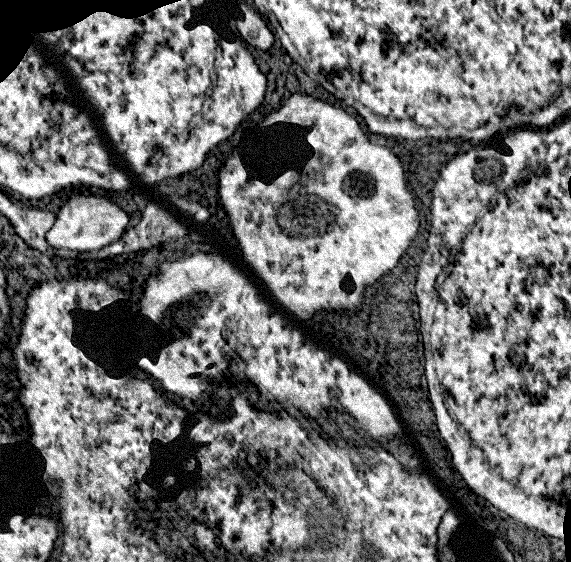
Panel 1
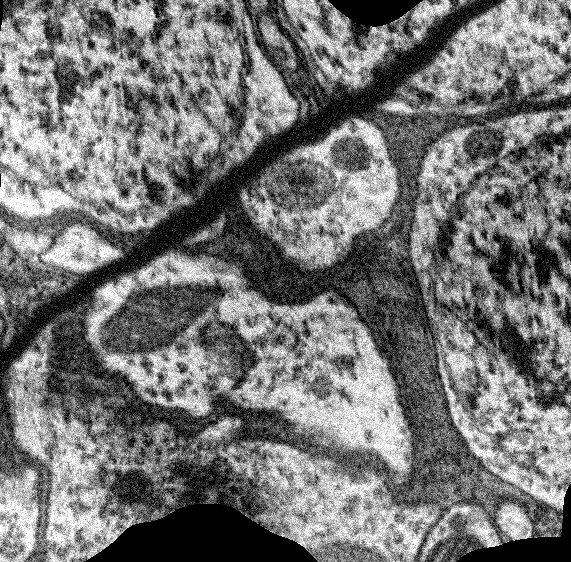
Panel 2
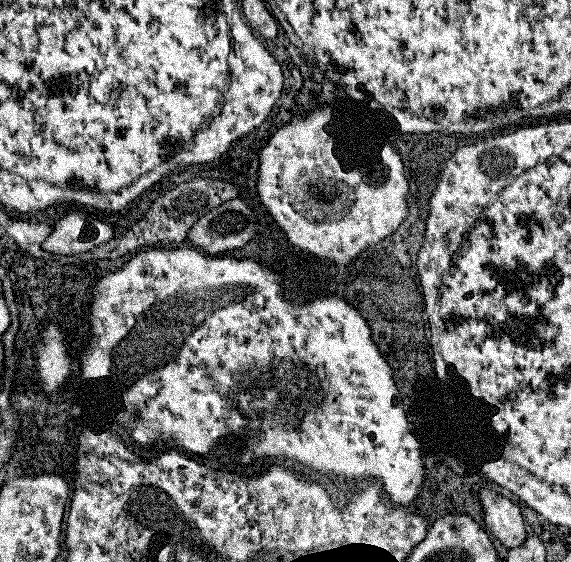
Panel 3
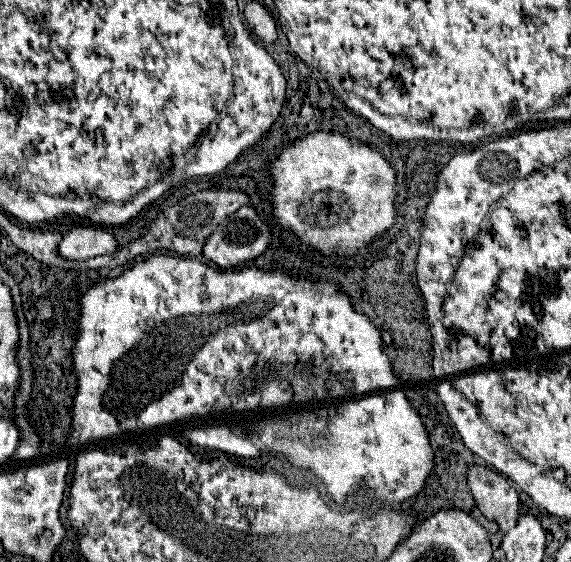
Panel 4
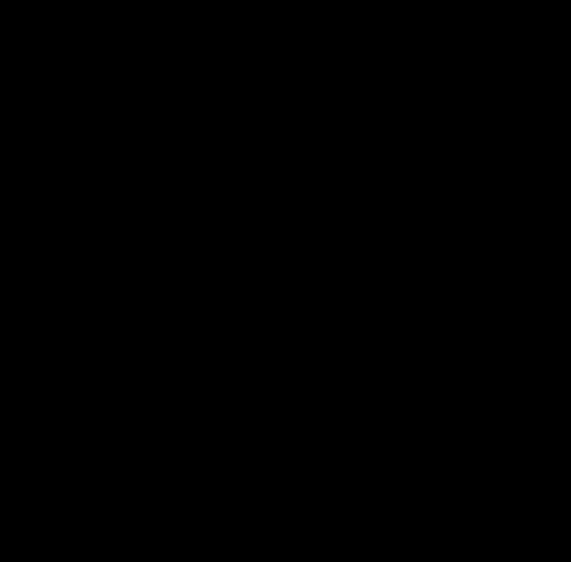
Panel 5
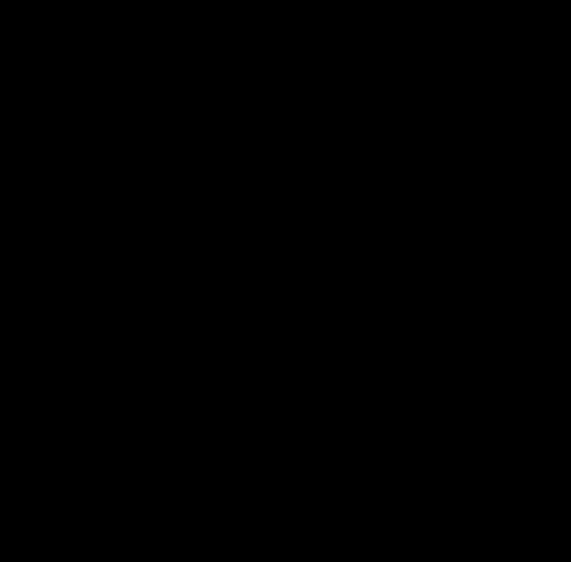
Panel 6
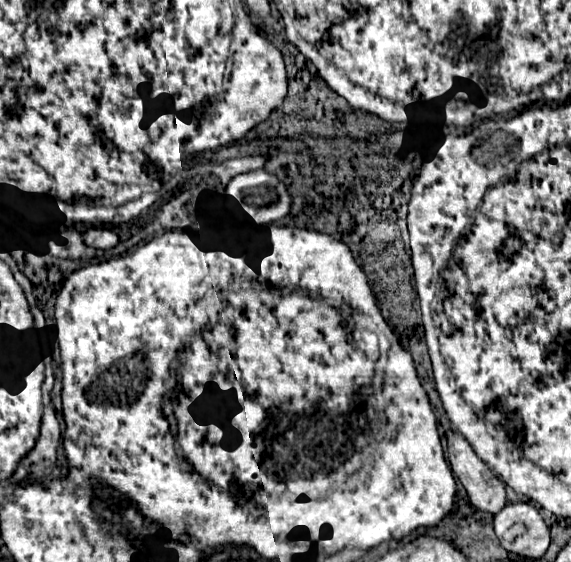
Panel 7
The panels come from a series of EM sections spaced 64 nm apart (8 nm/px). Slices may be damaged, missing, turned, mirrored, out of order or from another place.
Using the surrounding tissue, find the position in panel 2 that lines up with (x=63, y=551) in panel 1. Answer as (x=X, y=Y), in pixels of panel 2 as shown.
(x=42, y=549)

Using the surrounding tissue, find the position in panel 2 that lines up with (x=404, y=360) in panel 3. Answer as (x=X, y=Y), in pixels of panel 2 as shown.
(x=405, y=350)

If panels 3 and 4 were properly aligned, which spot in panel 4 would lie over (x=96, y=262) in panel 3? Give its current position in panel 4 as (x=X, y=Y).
(x=99, y=274)

